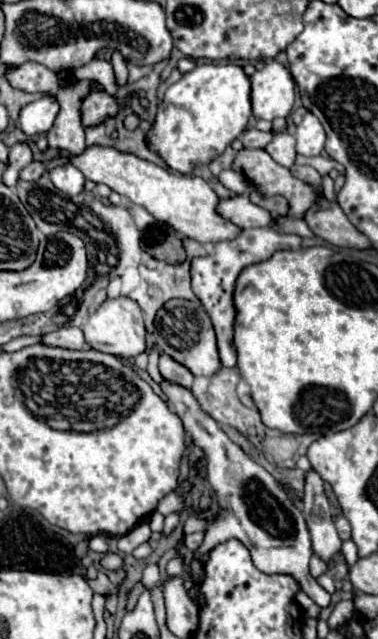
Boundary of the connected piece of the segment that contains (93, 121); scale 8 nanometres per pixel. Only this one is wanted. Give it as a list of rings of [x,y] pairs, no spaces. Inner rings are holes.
[[[94,92],[82,102],[82,124],[96,126],[102,124],[106,118],[118,114],[118,102],[114,96],[106,92]]]

